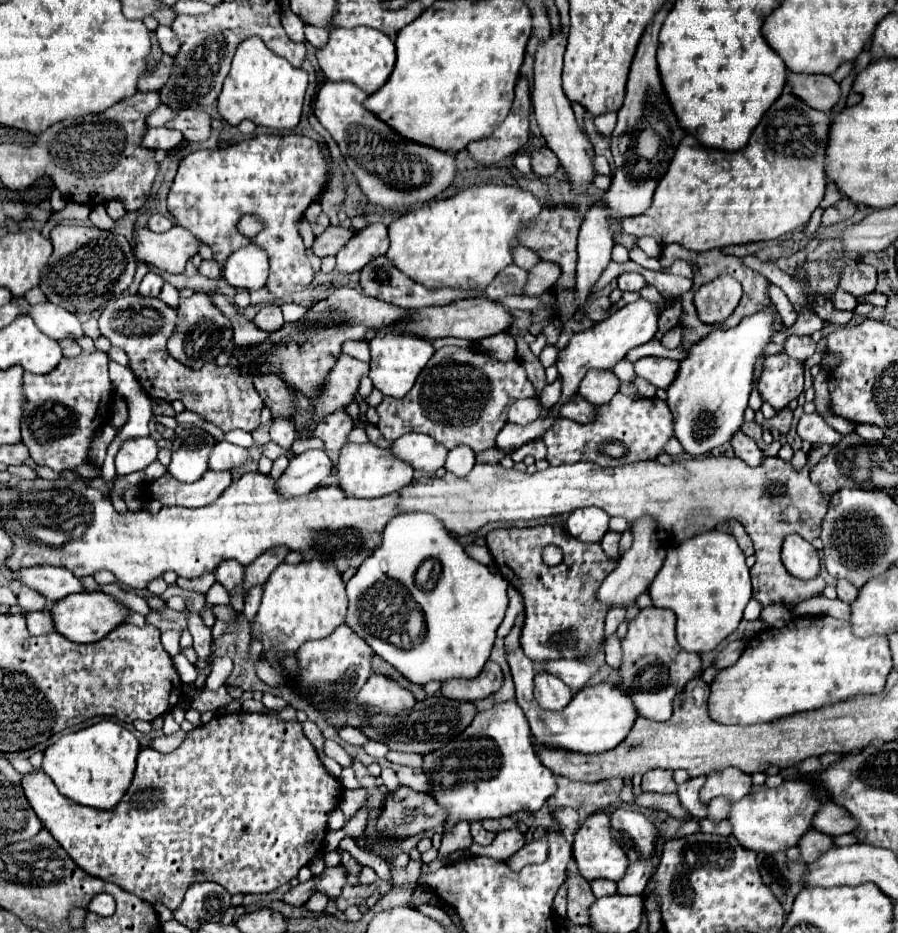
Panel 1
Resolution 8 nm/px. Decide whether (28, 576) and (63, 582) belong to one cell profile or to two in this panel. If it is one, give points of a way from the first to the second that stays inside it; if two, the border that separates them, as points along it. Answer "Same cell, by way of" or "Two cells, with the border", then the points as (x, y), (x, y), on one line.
Same cell, by way of (55, 585)

